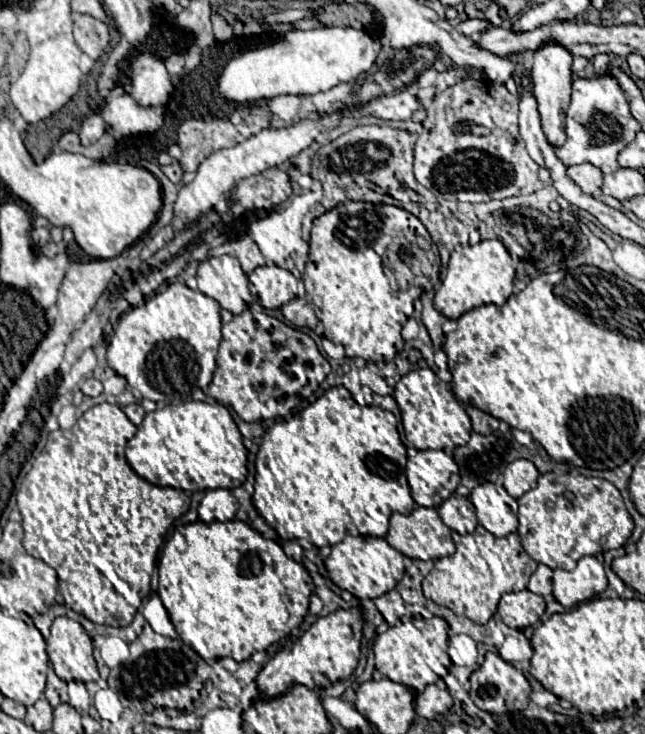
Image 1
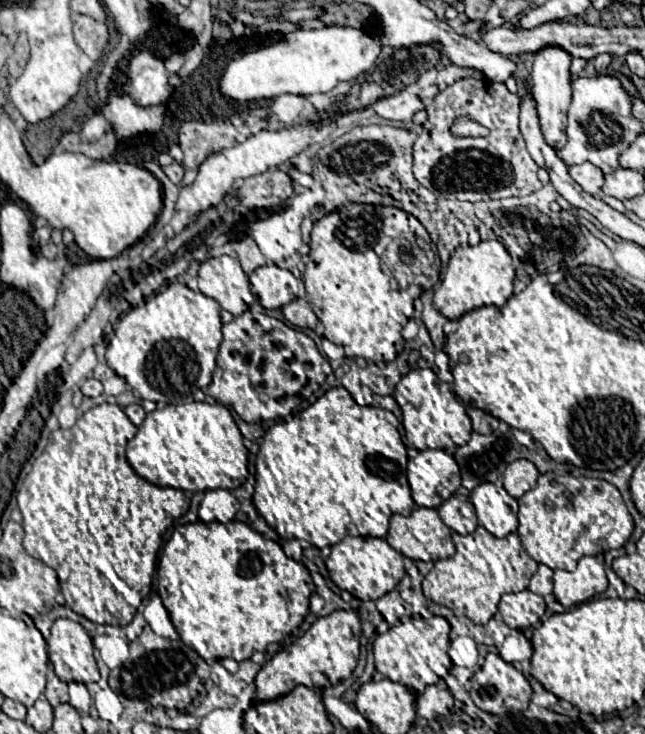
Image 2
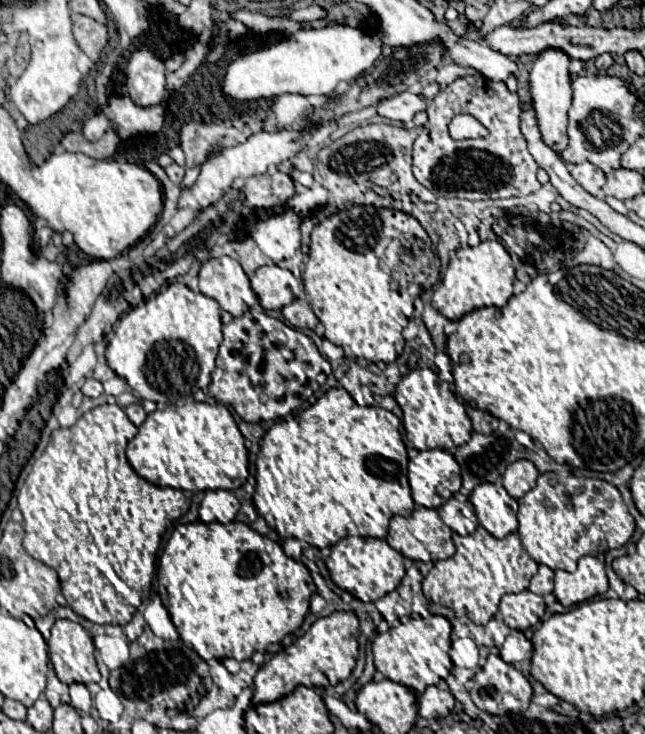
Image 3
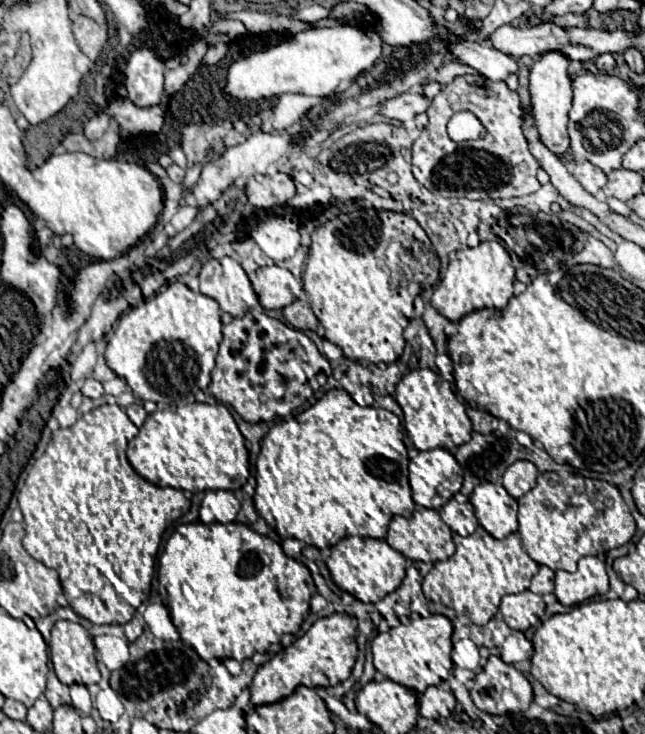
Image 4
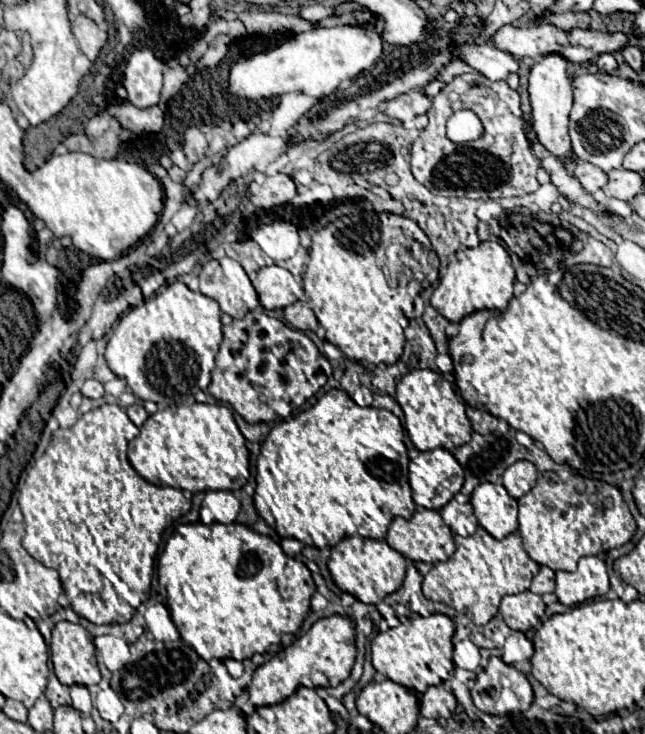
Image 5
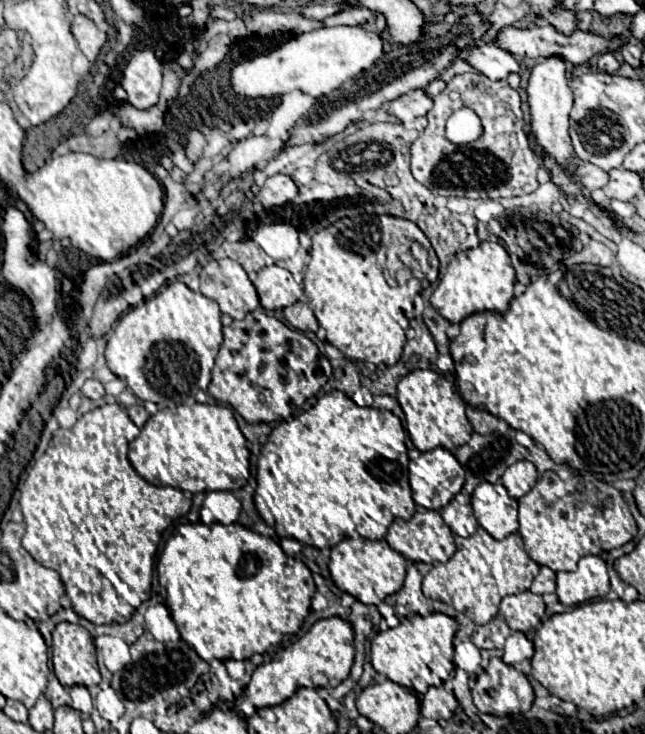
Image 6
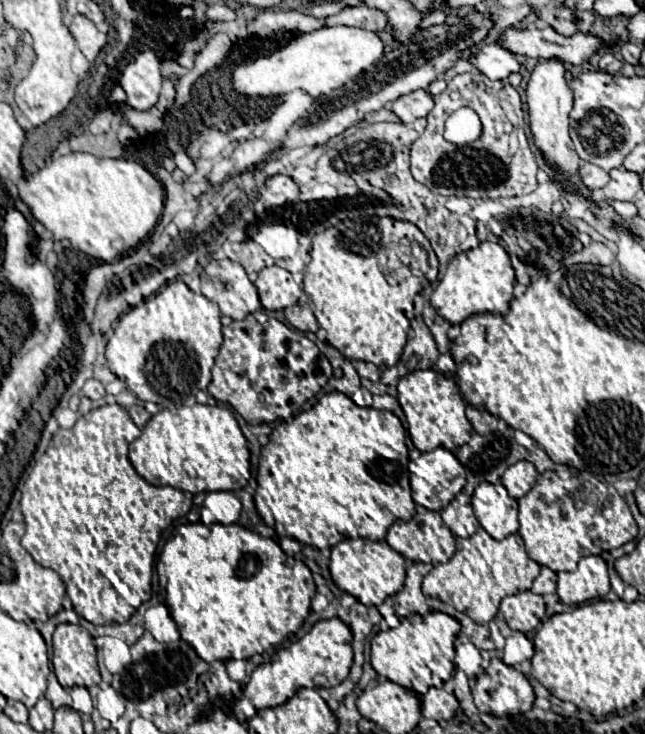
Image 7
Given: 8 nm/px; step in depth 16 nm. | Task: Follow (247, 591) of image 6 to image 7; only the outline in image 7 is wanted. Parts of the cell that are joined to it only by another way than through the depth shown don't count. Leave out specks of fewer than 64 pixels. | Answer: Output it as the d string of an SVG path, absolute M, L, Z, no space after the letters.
M198 522L198 524L184 524L184 526L176 528L172 538L166 542L166 546L164 546L162 554L160 554L160 562L156 564L156 572L158 572L160 588L166 592L164 604L168 606L170 616L174 618L174 622L176 622L176 626L180 630L180 640L184 640L192 650L196 650L196 654L209 665L217 660L223 661L224 664L229 659L246 660L246 675L248 670L252 671L254 667L251 663L251 658L254 654L262 654L270 646L280 644L286 636L298 632L298 628L302 626L304 618L310 614L310 602L312 602L312 598L316 594L316 584L314 584L314 578L312 578L312 572L310 572L310 568L302 560L288 558L282 552L282 548L272 538L264 538L264 536L252 532L252 530L242 528L240 524L228 524L228 526L224 526L224 524L210 524L210 526L206 526L206 524Z

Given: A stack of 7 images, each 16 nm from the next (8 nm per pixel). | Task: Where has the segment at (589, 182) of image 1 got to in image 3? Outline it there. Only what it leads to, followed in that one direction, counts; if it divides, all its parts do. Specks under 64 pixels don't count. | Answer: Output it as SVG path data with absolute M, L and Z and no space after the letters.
M584 162L584 164L576 164L576 166L570 166L570 172L572 176L580 182L580 186L590 192L590 194L598 194L598 190L606 184L606 176L600 168L596 168L594 164L590 162Z

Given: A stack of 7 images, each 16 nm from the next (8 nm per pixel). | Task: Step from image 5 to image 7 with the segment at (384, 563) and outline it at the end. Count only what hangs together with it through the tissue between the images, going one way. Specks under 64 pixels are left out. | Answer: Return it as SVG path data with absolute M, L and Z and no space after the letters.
M348 538L332 548L330 556L330 572L334 584L342 590L352 594L366 606L380 606L388 596L398 594L404 588L406 578L406 558L392 550L386 540L372 542L364 538Z

